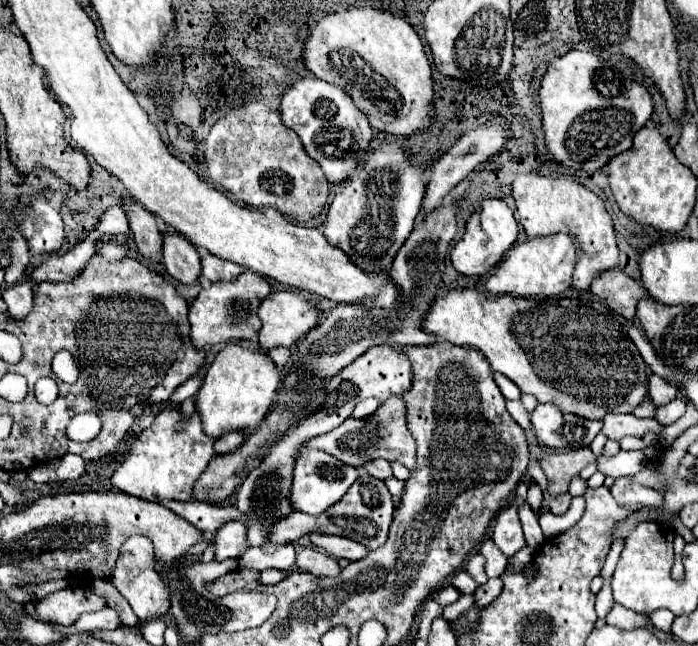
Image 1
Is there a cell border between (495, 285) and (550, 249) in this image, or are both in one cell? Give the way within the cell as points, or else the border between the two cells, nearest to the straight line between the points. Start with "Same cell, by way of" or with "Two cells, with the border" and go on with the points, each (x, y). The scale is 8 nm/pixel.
Same cell, by way of (524, 273)

